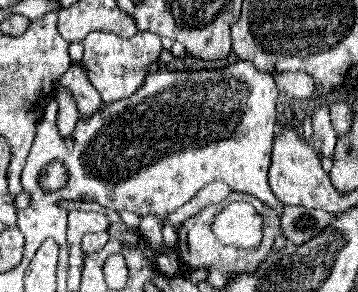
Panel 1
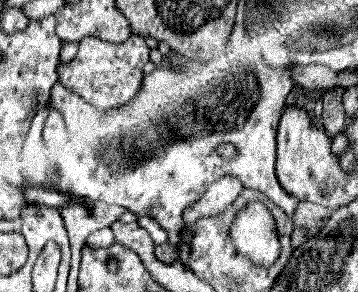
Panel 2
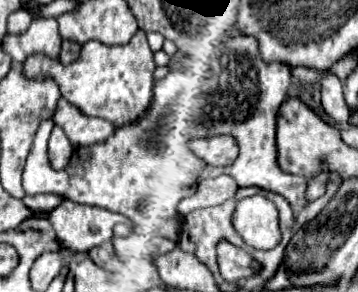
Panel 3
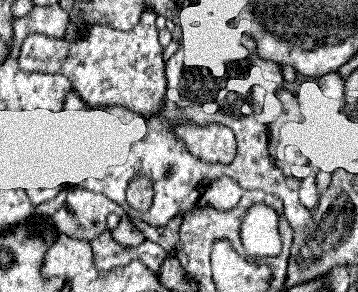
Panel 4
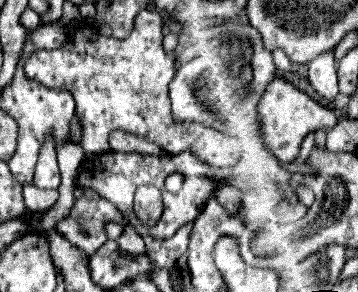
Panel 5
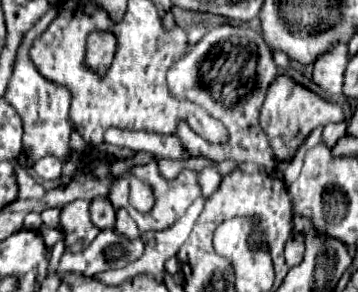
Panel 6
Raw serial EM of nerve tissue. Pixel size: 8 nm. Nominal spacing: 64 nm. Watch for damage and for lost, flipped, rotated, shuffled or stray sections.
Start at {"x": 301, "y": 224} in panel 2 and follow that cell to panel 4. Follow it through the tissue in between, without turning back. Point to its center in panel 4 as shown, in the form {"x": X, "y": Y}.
{"x": 308, "y": 187}

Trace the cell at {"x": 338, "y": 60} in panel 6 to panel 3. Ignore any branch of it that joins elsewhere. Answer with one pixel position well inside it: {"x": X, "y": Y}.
{"x": 332, "y": 90}

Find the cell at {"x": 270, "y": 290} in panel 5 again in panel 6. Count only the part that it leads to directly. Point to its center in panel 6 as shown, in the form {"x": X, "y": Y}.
{"x": 254, "y": 272}

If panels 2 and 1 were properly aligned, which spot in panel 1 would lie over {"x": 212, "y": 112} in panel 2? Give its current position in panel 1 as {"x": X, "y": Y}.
{"x": 208, "y": 114}

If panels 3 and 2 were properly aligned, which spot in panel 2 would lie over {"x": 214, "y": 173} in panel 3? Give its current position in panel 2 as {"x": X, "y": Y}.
{"x": 225, "y": 172}

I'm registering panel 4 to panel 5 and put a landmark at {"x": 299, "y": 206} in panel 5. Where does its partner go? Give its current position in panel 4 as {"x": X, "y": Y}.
{"x": 306, "y": 214}

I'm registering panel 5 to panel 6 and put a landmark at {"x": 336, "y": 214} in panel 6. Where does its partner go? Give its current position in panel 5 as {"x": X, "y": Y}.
{"x": 338, "y": 201}

